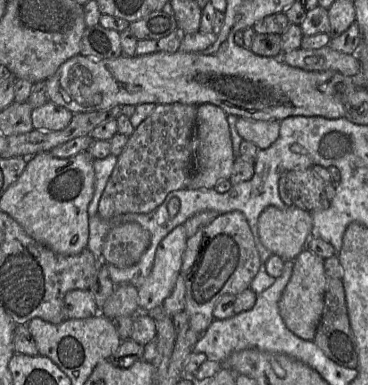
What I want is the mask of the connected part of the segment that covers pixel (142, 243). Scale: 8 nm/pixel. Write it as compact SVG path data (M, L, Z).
M136 222L112 228L102 245L102 260L116 267L136 264L151 243L151 234Z

